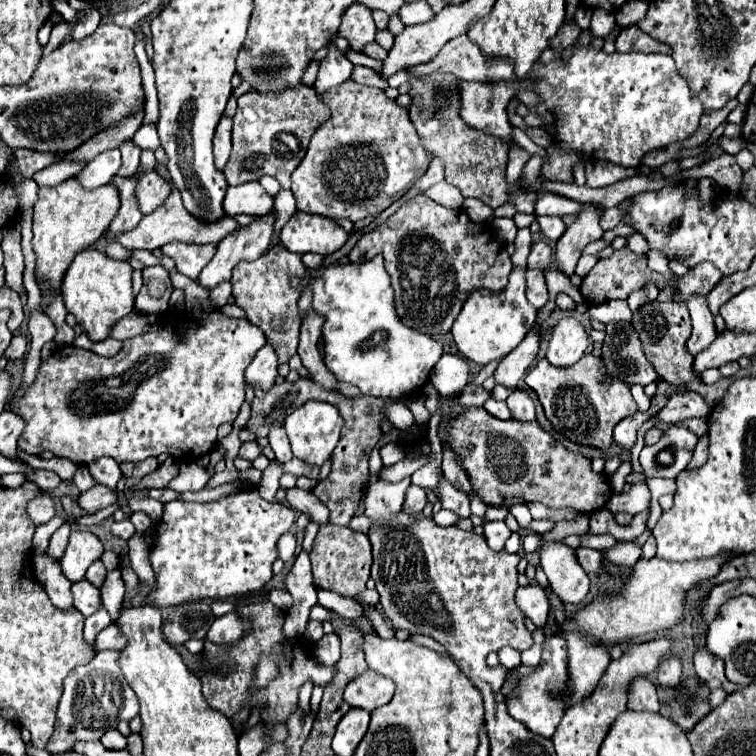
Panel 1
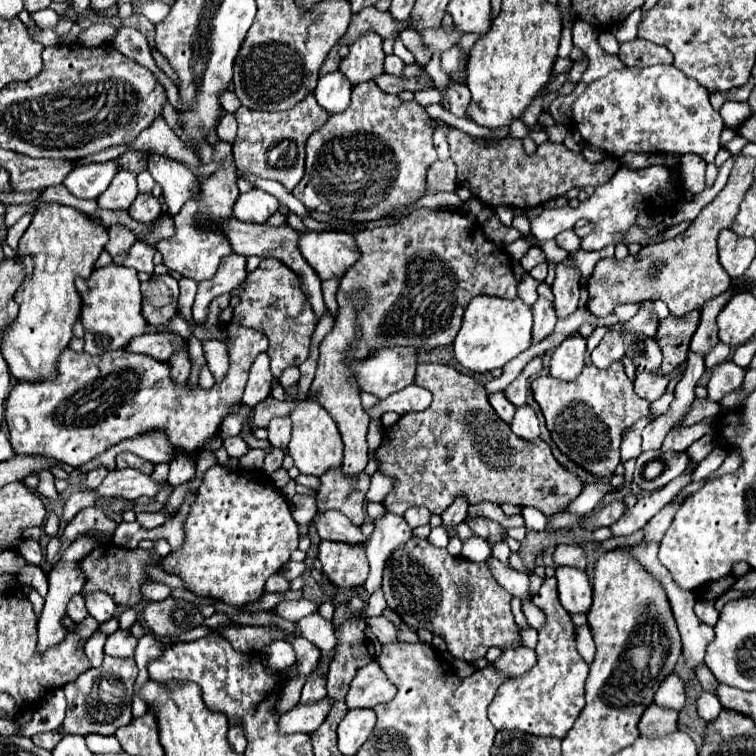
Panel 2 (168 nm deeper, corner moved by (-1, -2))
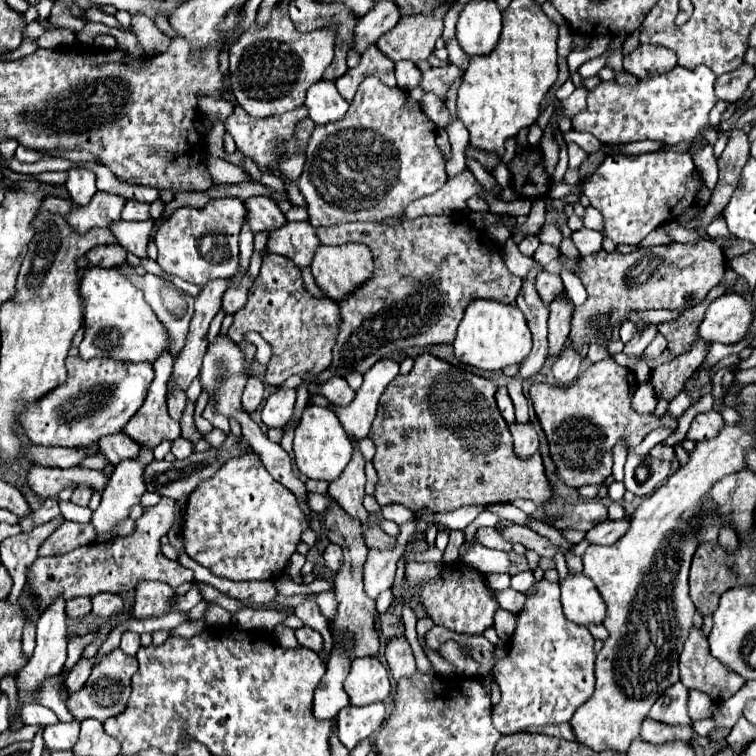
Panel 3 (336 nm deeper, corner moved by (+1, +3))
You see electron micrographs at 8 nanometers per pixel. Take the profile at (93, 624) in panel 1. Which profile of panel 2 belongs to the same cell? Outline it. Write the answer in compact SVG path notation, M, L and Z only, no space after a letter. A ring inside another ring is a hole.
M94 633L88 643L86 643L86 657L90 661L90 667L100 667L102 659L104 659L104 643L106 643L106 635L102 633Z

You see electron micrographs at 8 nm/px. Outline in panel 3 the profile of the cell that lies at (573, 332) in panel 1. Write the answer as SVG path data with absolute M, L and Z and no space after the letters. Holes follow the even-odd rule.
M570 344L556 356L552 374L560 386L568 386L580 376L580 360L582 360L582 356Z

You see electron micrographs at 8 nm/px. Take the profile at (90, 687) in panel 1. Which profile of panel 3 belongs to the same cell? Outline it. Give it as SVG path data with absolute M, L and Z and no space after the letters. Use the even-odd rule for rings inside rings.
M112 650L108 656L104 656L94 668L88 678L88 682L68 696L68 712L74 716L76 722L82 722L86 718L94 718L100 722L106 722L112 716L118 716L126 710L128 698L130 698L130 678L138 670L136 656L128 656L122 650Z

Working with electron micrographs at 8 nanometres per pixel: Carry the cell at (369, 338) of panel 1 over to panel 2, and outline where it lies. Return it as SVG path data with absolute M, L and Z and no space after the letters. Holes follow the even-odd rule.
M396 347L376 351L362 363L352 363L352 371L362 391L386 399L388 395L414 383L416 351L412 347Z

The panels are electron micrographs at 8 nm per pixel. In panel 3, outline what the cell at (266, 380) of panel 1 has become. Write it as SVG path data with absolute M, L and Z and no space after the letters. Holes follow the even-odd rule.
M250 376L246 382L246 388L242 392L242 408L250 414L258 408L264 396L264 382L258 376Z

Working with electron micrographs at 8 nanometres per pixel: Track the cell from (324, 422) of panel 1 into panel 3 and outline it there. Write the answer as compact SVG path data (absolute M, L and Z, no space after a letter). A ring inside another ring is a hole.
M310 404L304 408L300 424L294 430L294 454L296 454L296 466L304 476L332 482L336 476L342 474L342 470L350 462L352 444L342 424L338 422L338 416L330 408Z

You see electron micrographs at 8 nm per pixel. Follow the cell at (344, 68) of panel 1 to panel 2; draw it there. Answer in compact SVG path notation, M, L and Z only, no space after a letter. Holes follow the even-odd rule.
M340 71L322 75L314 89L314 97L318 105L326 109L326 113L330 115L346 111L346 107L350 105L350 93L352 93L352 85Z

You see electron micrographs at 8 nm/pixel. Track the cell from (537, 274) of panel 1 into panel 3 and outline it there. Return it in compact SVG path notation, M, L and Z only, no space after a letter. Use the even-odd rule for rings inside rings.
M542 244L542 246L536 250L534 260L536 260L540 266L546 266L546 264L548 264L550 260L554 260L558 254L560 254L558 248L552 248L552 246L548 246L548 244Z

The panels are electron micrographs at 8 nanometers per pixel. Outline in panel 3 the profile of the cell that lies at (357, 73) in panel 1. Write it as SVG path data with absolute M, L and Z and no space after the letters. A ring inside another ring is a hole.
M448 64L448 66L442 66L442 68L430 68L430 70L422 72L420 88L424 92L434 92L442 98L442 96L446 96L452 82L458 80L458 76L462 76L462 70L456 70L454 64Z

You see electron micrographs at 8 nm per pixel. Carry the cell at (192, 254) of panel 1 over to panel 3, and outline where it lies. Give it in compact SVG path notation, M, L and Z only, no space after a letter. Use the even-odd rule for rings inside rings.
M226 196L226 198L216 198L210 200L204 208L196 210L192 206L184 206L176 210L156 232L154 242L158 246L158 264L162 270L168 274L180 276L186 282L192 284L206 284L212 278L230 278L238 270L238 234L244 222L244 202L236 196Z

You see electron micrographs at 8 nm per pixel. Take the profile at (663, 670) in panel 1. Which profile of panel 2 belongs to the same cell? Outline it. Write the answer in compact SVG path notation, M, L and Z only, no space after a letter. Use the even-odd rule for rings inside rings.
M672 673L656 691L654 703L658 703L658 707L664 709L674 709L674 711L682 711L684 703L686 703L686 695L684 695L684 683Z

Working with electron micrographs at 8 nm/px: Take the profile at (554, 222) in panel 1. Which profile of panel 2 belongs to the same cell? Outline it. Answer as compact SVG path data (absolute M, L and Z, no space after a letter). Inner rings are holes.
M568 229L568 231L562 231L558 237L556 237L556 241L558 241L558 245L562 247L562 249L566 249L568 253L574 253L574 251L578 251L580 249L580 237L572 231L572 229Z

